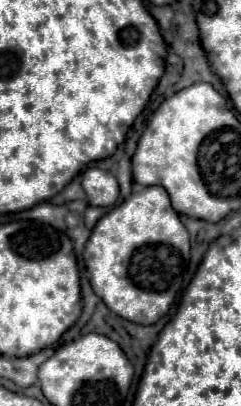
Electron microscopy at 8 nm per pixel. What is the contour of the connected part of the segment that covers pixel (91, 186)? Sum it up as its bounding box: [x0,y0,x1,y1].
[83,168,119,206]

